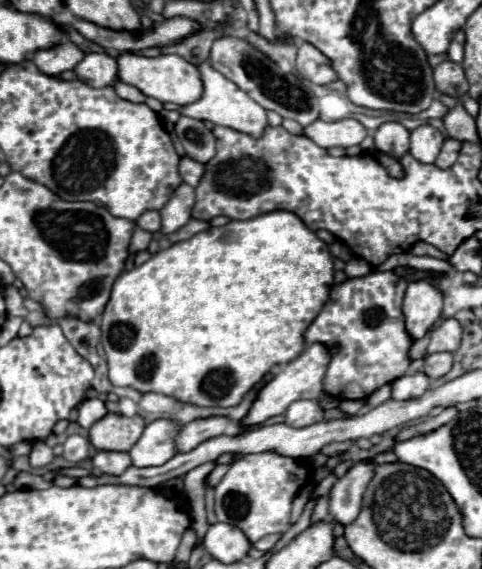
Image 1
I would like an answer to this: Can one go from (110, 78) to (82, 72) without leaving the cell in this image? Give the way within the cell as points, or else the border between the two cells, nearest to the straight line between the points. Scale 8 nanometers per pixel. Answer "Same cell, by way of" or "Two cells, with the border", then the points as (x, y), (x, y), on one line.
Same cell, by way of (96, 76)

